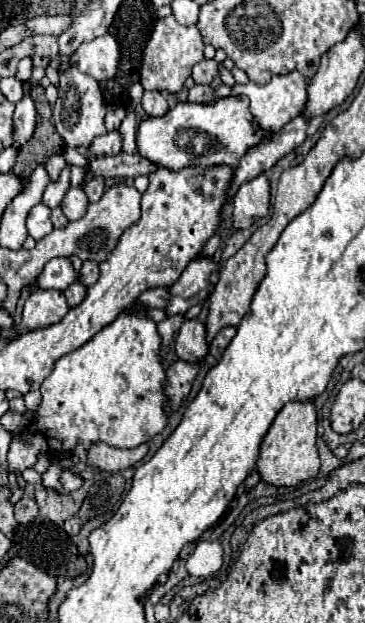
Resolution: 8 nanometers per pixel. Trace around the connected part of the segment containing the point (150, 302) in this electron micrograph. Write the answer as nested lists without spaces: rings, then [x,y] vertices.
[[[149,288],[141,292],[141,296],[137,298],[137,304],[143,304],[145,308],[165,308],[167,300],[169,300],[167,288]]]

